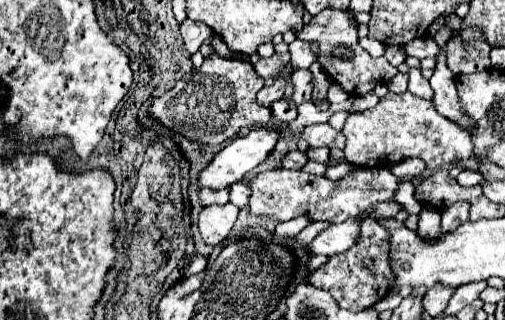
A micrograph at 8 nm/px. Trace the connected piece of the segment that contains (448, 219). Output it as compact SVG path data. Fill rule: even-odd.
M456 202L450 208L442 210L442 230L450 232L458 224L466 222L468 220L468 210L470 210L470 204L466 204L466 202Z

